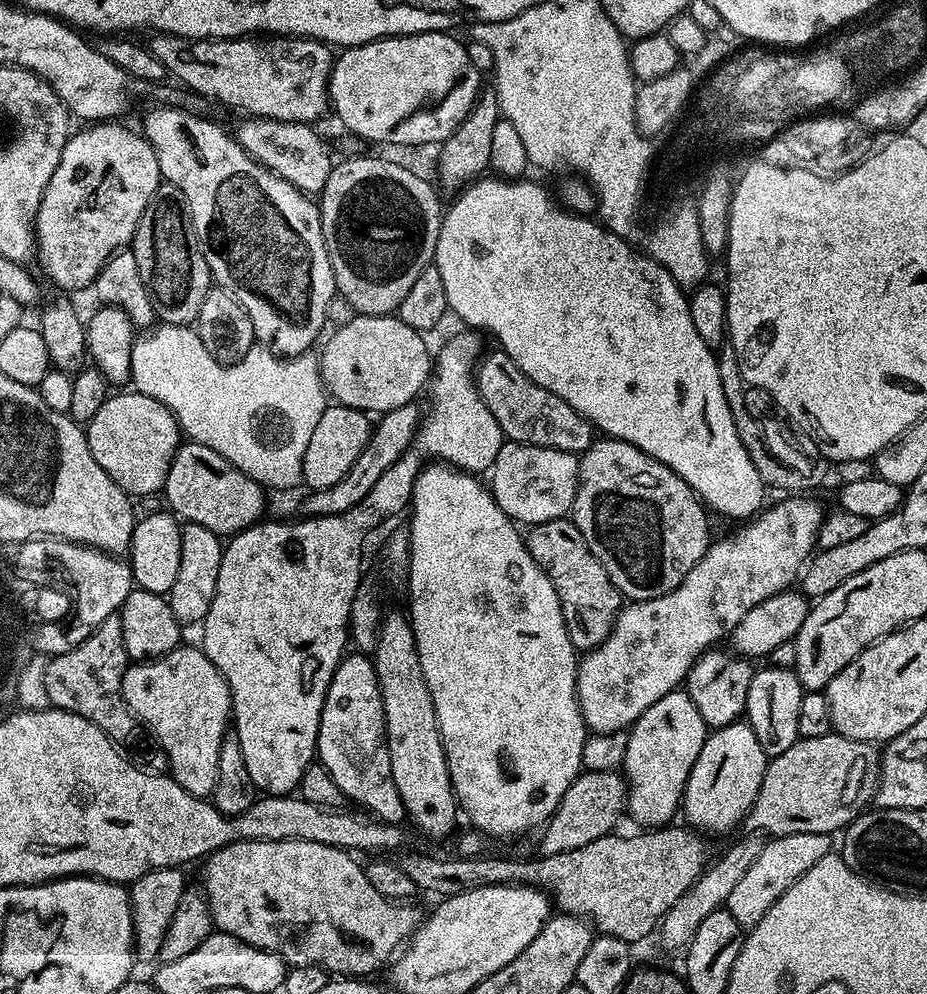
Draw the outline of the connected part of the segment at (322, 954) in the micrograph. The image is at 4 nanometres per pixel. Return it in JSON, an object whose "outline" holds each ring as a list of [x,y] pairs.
{"outline":[[[235,840],[233,844],[227,844],[224,848],[219,848],[212,853],[203,865],[205,868],[202,891],[208,897],[208,905],[212,911],[212,923],[219,931],[230,934],[250,946],[278,950],[285,961],[292,963],[293,960],[293,965],[319,965],[328,974],[343,974],[348,978],[367,977],[369,975],[367,972],[374,971],[379,966],[380,960],[386,959],[388,955],[391,957],[401,947],[402,942],[411,937],[421,923],[422,916],[421,913],[418,914],[414,909],[408,908],[412,906],[407,903],[393,902],[382,898],[382,894],[378,894],[378,890],[374,890],[374,886],[370,886],[367,871],[362,867],[362,864],[360,868],[360,864],[355,858],[357,859],[351,851],[309,840]]]}

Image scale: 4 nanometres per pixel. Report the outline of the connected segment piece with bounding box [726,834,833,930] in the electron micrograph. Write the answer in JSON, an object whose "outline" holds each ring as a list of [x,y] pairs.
{"outline":[[[786,834],[769,839],[762,854],[754,858],[750,870],[746,870],[738,886],[734,886],[726,905],[740,929],[750,930],[758,926],[762,918],[766,918],[766,910],[770,910],[770,906],[774,906],[774,902],[778,902],[778,898],[782,898],[782,894],[786,894],[786,890],[790,890],[790,886],[794,886],[794,882],[798,882],[798,878],[802,878],[814,862],[818,862],[818,858],[830,855],[833,851],[832,840],[831,835],[822,834]]]}

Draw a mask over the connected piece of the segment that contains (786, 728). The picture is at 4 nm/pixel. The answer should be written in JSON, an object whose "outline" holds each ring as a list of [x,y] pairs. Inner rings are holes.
{"outline":[[[773,664],[767,667],[752,675],[745,715],[763,752],[771,758],[784,754],[799,739],[798,713],[805,691],[791,667]]]}

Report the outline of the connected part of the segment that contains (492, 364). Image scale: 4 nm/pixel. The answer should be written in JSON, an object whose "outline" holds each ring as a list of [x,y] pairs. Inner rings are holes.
{"outline":[[[502,350],[488,355],[477,363],[476,385],[484,405],[494,415],[505,439],[511,443],[542,446],[563,452],[582,454],[594,439],[591,421],[580,416],[556,392],[534,383]]]}

